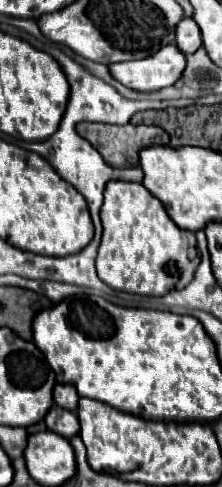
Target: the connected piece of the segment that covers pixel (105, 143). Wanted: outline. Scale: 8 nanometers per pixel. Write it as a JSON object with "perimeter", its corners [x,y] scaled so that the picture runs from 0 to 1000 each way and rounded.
{"perimeter":[[[360,251],[351,275],[414,292],[477,337],[523,345],[622,341],[622,312],[685,296],[757,296],[757,275],[712,259],[495,259]]]}

